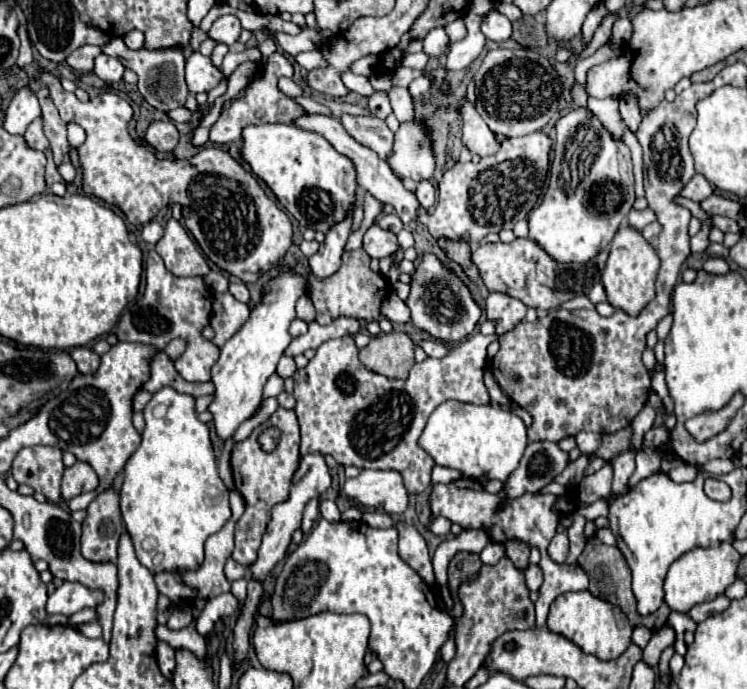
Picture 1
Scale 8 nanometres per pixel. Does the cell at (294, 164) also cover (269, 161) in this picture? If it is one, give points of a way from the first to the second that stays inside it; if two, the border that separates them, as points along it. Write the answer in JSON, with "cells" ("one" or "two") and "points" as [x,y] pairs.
{"cells":"one","points":[[280,157]]}

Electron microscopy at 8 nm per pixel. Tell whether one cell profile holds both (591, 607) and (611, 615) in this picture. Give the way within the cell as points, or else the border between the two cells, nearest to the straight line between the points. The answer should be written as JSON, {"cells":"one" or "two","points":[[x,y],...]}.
{"cells":"one","points":[[603,610]]}

